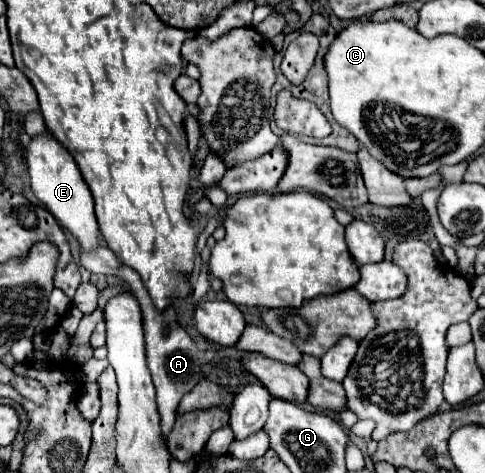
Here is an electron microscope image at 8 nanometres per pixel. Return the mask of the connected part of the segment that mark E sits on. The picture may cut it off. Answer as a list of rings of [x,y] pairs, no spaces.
[[[41,135],[31,139],[27,147],[27,165],[29,165],[31,189],[35,197],[53,213],[59,225],[65,227],[79,241],[83,251],[95,251],[101,245],[99,241],[101,231],[97,227],[93,213],[93,197],[69,151],[63,145],[59,145],[53,137]]]

